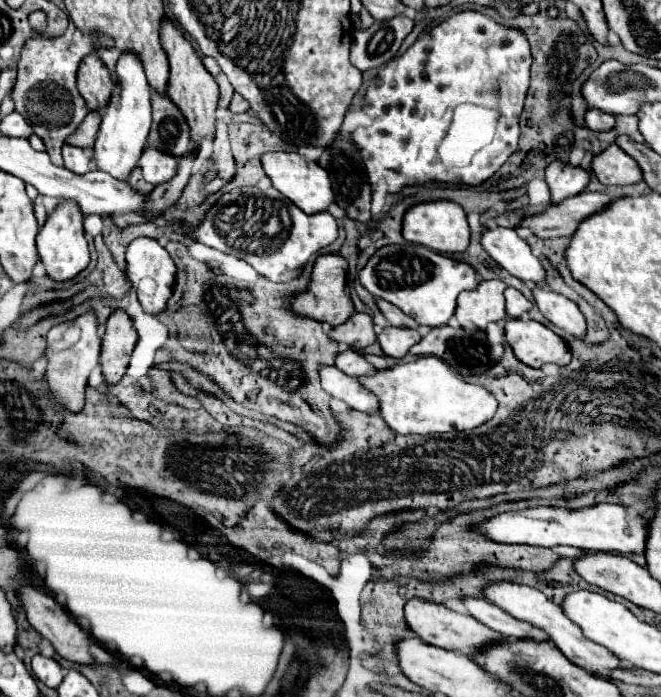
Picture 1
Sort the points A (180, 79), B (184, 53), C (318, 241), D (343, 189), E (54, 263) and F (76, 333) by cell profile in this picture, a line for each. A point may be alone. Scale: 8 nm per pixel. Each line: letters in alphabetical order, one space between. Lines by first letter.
A B
C
D
E
F

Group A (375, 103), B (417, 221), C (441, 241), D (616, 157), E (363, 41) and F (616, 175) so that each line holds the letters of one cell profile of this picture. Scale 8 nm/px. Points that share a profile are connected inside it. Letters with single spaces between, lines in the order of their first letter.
A
B C
D F
E

